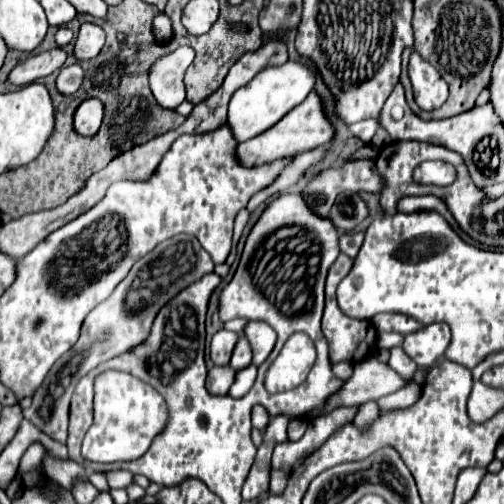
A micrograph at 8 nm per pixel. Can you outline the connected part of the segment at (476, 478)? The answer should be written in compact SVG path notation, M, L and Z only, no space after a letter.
M470 467L470 469L464 469L460 471L460 481L458 485L468 485L468 497L474 495L478 483L482 481L482 475L486 475L486 469L478 469L478 467Z

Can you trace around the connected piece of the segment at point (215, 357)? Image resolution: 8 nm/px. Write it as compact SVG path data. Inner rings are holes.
M218 331L214 337L212 337L212 343L210 343L210 359L214 365L228 365L230 361L230 355L232 355L232 349L238 341L238 333L232 333L232 331Z

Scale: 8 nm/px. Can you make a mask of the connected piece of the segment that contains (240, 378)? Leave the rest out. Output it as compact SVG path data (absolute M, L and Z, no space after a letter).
M250 365L250 367L238 371L236 379L234 379L234 383L232 383L230 391L228 391L228 395L230 397L234 397L234 395L246 395L250 391L250 387L254 385L254 379L256 379L256 365Z

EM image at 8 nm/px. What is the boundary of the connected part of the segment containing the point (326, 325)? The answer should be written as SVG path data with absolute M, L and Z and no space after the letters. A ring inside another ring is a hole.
M340 253L338 259L334 261L334 265L328 271L328 279L326 279L326 307L324 307L324 317L322 317L322 331L324 337L328 341L328 357L330 363L340 363L340 361L348 361L352 365L368 359L372 353L378 353L378 335L376 335L376 327L370 321L362 321L362 319L350 319L348 315L344 315L336 303L336 287L338 283L350 273L352 269L352 259L346 253Z

